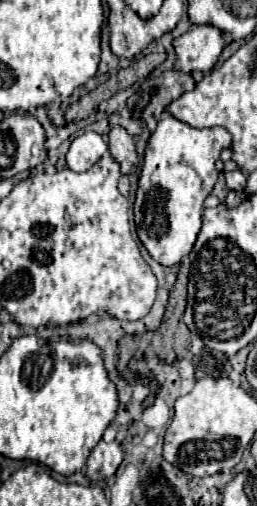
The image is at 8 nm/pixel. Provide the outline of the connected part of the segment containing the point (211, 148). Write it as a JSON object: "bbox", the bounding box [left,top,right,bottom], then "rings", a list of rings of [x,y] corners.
{"bbox":[135,114,231,266],"rings":[[[163,114],[143,160],[135,198],[137,234],[149,254],[163,266],[175,266],[187,256],[201,230],[203,200],[211,194],[217,182],[215,162],[223,148],[231,146],[231,134],[225,128],[191,128],[171,114]]]}

